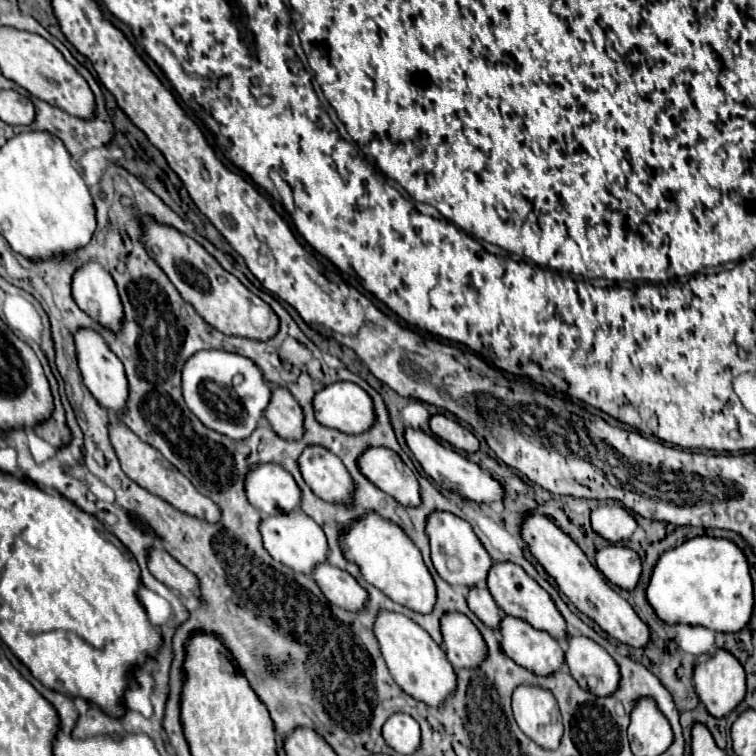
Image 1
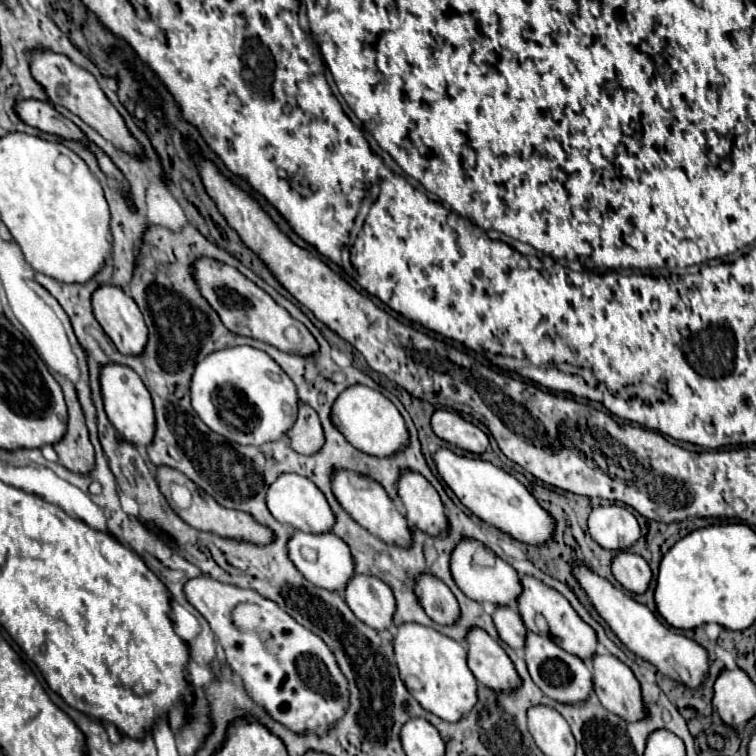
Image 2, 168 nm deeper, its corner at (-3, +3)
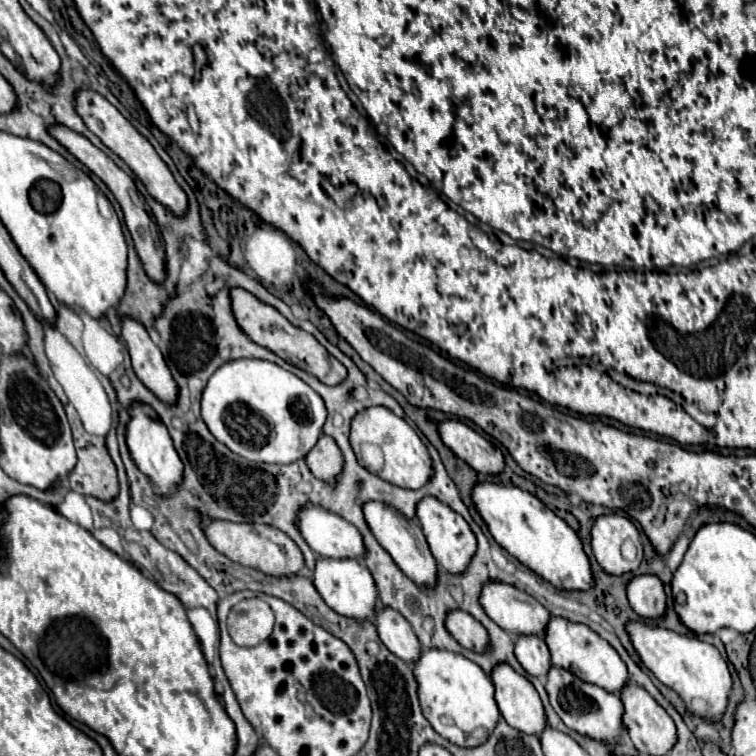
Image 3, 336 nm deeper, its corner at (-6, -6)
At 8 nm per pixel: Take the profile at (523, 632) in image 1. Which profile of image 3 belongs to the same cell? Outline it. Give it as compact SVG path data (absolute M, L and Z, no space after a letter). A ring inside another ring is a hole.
M550 665L546 673L546 693L550 697L550 705L558 713L558 717L564 721L566 727L576 729L582 735L588 735L598 741L614 743L618 741L618 731L622 729L622 701L616 693L606 693L606 689L598 689L598 685L590 685L574 673L566 673L566 669L558 669L556 665Z

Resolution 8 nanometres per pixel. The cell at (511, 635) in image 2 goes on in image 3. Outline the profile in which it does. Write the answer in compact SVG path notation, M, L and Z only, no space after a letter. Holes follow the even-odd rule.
M518 635L514 643L514 655L530 675L540 677L550 669L548 647L538 635Z

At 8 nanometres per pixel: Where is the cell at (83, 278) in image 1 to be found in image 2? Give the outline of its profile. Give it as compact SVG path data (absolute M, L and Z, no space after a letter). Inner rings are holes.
M101 286L93 294L93 312L121 354L143 354L149 340L147 326L135 300L123 288Z

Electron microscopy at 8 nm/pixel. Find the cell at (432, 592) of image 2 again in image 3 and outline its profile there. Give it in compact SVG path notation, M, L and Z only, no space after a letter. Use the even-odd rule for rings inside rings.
M452 609L446 613L444 625L448 633L466 649L472 649L476 653L482 653L488 647L488 633L486 629L462 609Z

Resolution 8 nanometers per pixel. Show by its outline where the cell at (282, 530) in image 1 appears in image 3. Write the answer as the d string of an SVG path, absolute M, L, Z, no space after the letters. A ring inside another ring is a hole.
M316 557L316 569L314 569L314 587L318 589L320 597L326 601L328 607L332 607L342 617L354 617L354 619L370 619L374 615L374 607L378 601L378 591L374 585L374 579L368 571L368 567L360 559L328 559L328 557Z

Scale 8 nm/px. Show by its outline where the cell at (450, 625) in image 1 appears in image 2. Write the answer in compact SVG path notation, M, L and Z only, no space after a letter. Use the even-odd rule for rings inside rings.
M479 628L471 630L467 634L467 652L469 668L483 686L505 694L521 688L521 678L515 670L515 664L501 648L501 644L487 632Z

